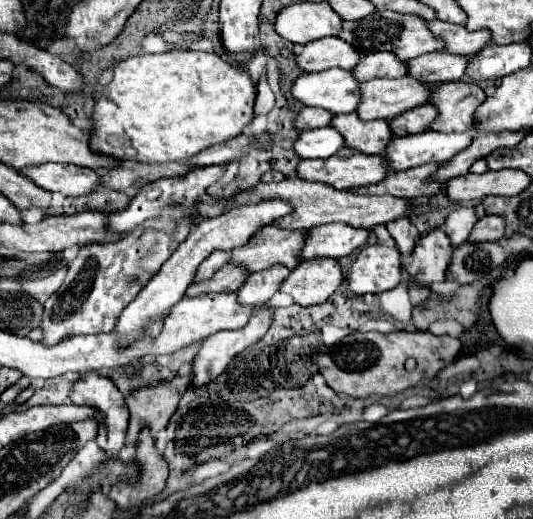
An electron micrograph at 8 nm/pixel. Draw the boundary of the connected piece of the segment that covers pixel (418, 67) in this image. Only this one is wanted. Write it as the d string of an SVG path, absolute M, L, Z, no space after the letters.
M430 52L408 60L408 74L428 84L456 82L464 76L472 56L452 56L450 52Z

